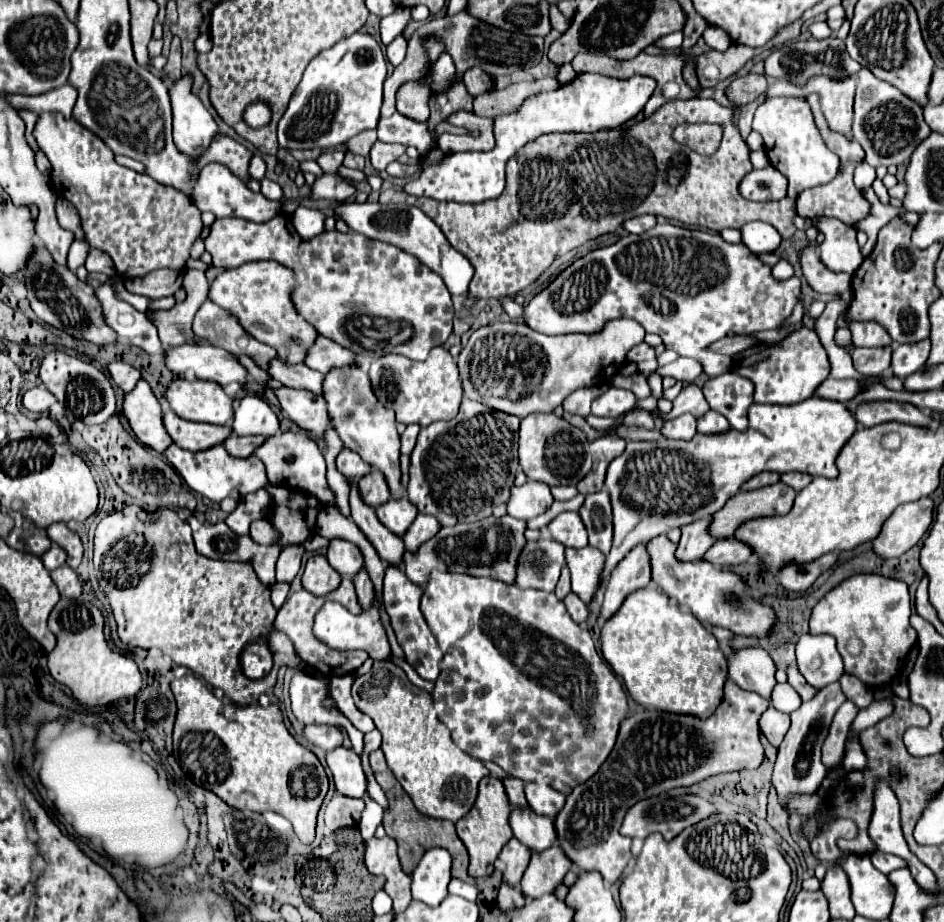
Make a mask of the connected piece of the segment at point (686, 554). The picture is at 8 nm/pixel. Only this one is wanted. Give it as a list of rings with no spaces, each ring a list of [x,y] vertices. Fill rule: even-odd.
[[[706,517],[682,527],[682,539],[678,543],[678,553],[676,553],[680,561],[692,561],[704,557],[704,553],[716,543],[716,537],[712,537],[708,531],[710,523],[712,517]]]

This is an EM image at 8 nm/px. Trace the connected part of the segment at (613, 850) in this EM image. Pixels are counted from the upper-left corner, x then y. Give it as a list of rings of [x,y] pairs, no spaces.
[[[728,679],[722,703],[706,719],[664,711],[638,711],[626,717],[608,759],[592,779],[568,795],[564,809],[554,819],[558,841],[566,857],[576,863],[580,871],[598,871],[604,881],[614,883],[632,857],[630,839],[618,833],[620,821],[630,805],[672,787],[690,787],[712,775],[760,767],[764,761],[760,729],[774,747],[780,745],[788,731],[788,715],[768,707],[768,699],[764,701],[758,693],[744,691]]]

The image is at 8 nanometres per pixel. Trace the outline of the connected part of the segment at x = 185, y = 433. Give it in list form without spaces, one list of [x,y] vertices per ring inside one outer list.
[[[170,409],[164,411],[164,425],[166,425],[166,431],[172,437],[172,441],[180,449],[188,449],[188,451],[210,449],[212,445],[224,443],[232,435],[232,427],[230,425],[216,427],[216,425],[182,421]]]

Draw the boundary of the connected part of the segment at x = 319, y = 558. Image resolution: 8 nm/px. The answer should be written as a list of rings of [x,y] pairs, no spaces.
[[[316,553],[306,561],[302,573],[302,585],[306,591],[314,595],[326,595],[340,585],[340,573],[332,569],[332,565],[324,555]]]

